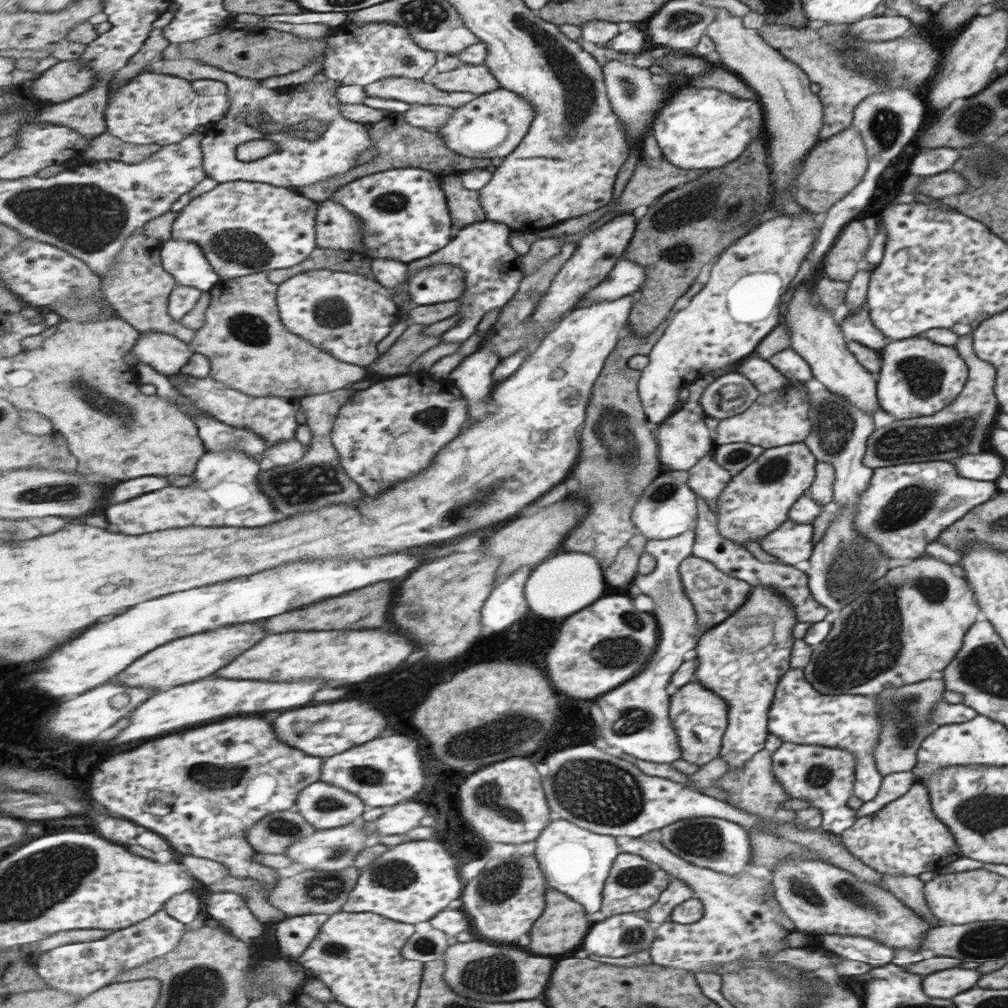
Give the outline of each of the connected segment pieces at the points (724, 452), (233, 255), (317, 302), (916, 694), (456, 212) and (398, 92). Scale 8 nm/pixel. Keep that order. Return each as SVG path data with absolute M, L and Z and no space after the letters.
M733 442L729 444L713 445L713 458L729 472L730 476L735 476L748 464L751 464L764 448L747 444L744 442Z
M246 180L219 183L215 190L201 195L178 213L172 237L199 244L221 280L236 279L258 272L267 273L273 269L296 267L307 260L318 247L316 218L319 209L320 203L291 188Z
M321 269L289 278L278 288L277 302L285 326L346 363L369 368L378 356L380 342L400 321L393 293L377 280L345 270Z
M938 675L897 688L889 687L880 694L867 695L867 698L873 698L877 702L877 715L882 724L878 744L872 752L873 765L880 776L887 776L895 772L907 772L913 768L921 741L935 729L928 723L928 716L931 715L933 706L943 700L941 694L944 690L944 680Z
M447 175L442 178L442 185L448 198L453 224L457 228L467 228L471 224L487 221L479 191L465 188L459 175Z
M389 77L369 84L365 88L367 97L393 99L418 105L439 105L461 108L467 98L457 92L446 92L434 84L407 77Z

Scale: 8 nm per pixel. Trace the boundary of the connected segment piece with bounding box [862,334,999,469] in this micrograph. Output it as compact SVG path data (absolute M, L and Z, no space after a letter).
M963 335L954 345L967 366L967 378L961 392L935 414L907 420L894 419L891 423L875 429L866 442L862 463L869 468L909 464L917 461L952 462L962 454L979 454L983 442L988 440L990 429L999 413L998 402L993 392L995 369L981 360L973 350L972 335Z

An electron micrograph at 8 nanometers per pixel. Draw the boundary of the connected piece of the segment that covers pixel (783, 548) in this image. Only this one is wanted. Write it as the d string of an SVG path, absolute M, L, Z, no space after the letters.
M787 519L770 534L760 538L760 547L774 556L782 565L793 567L797 562L811 558L814 528L811 524L795 524Z

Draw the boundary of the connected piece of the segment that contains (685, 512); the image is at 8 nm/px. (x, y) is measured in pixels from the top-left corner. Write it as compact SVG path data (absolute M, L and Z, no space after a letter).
M661 475L641 493L641 500L637 501L632 512L632 521L640 530L639 534L646 539L665 540L677 537L696 527L697 502L699 498L687 482Z

